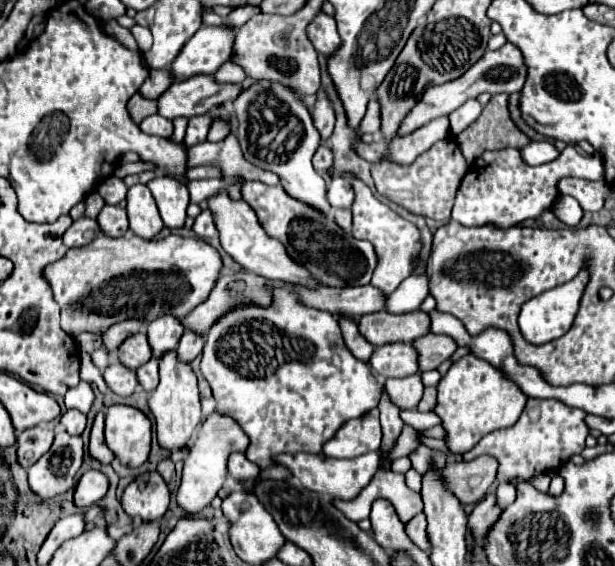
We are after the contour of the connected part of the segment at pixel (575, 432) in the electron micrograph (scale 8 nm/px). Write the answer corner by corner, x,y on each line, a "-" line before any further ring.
529,399
519,421
513,427
485,435
471,451
463,455
463,459
469,461
479,455
495,457
499,461
497,481
529,481
549,471
555,473
571,459
571,455
577,455
585,449
585,437
589,435
589,427
585,425
583,417
585,413
581,413
581,409
569,409
559,401

